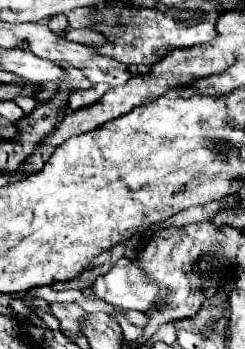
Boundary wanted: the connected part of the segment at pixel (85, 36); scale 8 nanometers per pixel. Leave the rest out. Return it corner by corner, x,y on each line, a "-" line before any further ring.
90,28
68,30
68,32
66,32
66,38
68,38
68,40
74,40
74,42
80,42
80,44
92,44
92,46
100,46
100,44
104,42
102,34
90,30

